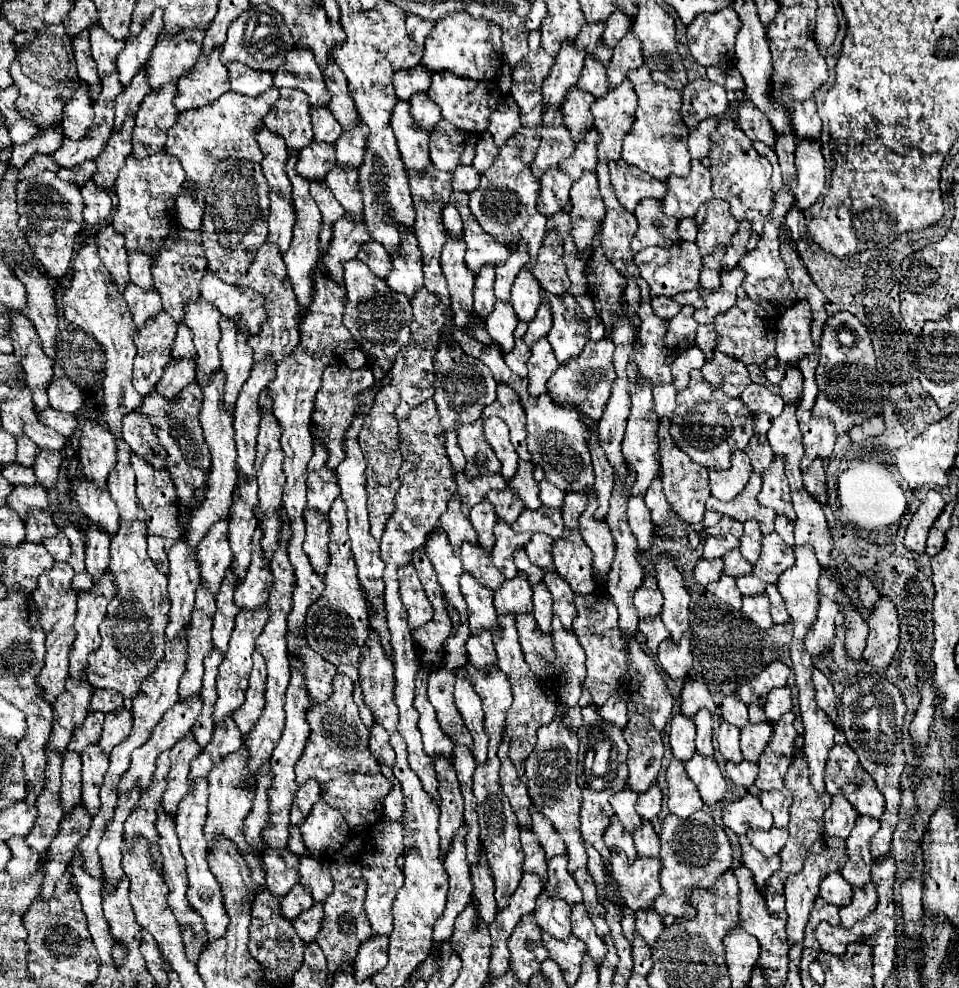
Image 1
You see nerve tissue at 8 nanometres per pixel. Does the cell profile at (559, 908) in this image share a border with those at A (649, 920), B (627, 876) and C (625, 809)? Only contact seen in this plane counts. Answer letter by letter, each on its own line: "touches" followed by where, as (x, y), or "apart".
A: apart
B: apart
C: apart

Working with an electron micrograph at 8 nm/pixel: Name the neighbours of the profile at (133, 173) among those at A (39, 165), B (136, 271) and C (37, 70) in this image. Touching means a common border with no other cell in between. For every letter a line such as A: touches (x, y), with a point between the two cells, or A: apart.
A: apart
B: touches (142, 253)
C: apart

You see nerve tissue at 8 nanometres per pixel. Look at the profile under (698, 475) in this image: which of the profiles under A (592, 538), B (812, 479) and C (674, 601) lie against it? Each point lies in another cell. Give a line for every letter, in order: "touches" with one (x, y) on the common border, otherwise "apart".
A: apart
B: apart
C: apart

